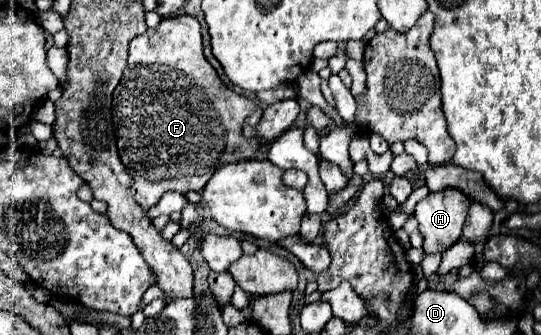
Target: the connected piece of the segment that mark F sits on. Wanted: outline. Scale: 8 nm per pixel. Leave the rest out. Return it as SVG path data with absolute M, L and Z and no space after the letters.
M173 16L163 18L161 26L149 28L145 34L135 36L129 42L129 60L121 82L113 92L113 126L121 162L133 176L133 196L143 210L149 210L159 202L159 198L175 190L187 194L191 190L201 192L207 180L223 164L239 160L255 160L265 146L257 136L245 138L243 126L257 126L261 120L261 106L253 100L239 96L227 88L215 68L207 62L203 54L201 24L193 16Z

